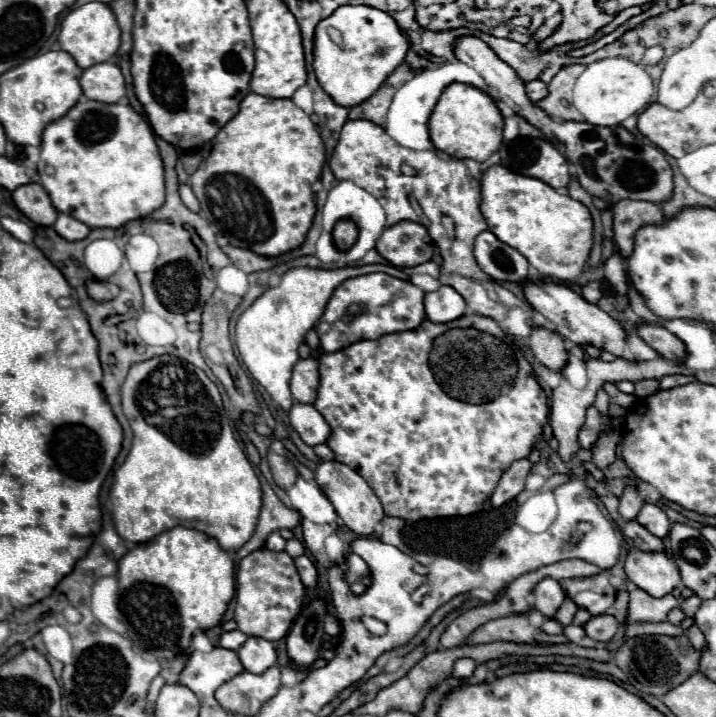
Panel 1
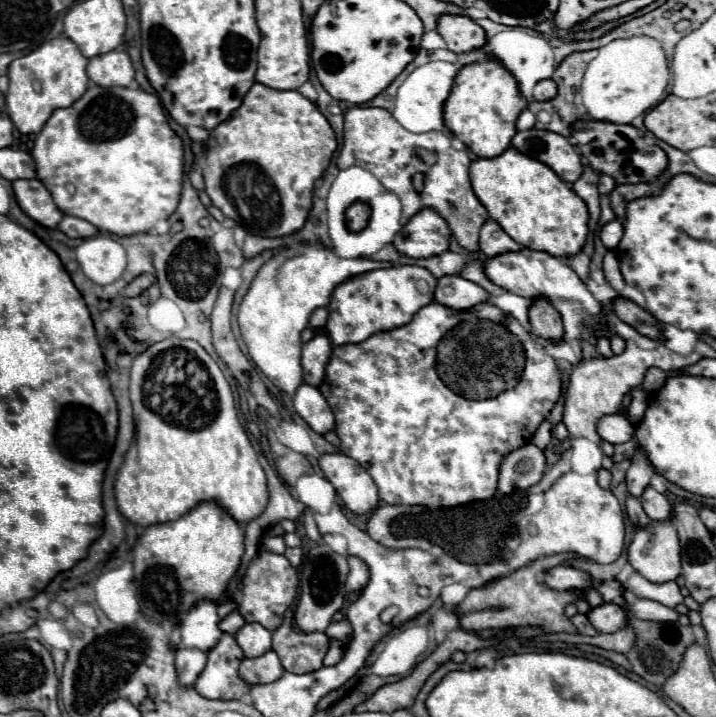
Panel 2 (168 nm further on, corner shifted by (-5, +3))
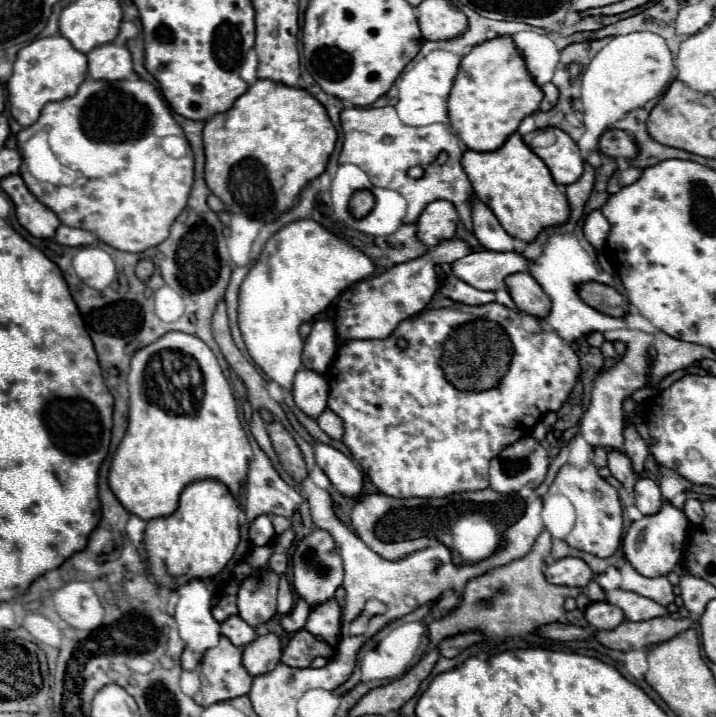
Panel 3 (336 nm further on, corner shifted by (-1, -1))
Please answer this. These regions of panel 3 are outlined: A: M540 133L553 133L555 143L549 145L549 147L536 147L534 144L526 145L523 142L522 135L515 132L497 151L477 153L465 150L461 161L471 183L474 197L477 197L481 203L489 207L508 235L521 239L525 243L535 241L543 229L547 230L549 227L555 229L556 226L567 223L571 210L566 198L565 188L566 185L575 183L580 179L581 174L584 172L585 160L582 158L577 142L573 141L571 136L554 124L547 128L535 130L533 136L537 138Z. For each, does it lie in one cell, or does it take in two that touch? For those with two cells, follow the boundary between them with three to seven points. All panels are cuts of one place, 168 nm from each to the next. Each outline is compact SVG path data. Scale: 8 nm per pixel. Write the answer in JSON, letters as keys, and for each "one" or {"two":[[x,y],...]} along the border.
{"A":{"two":[[531,145],[531,149],[542,160],[552,178],[564,189]]}}

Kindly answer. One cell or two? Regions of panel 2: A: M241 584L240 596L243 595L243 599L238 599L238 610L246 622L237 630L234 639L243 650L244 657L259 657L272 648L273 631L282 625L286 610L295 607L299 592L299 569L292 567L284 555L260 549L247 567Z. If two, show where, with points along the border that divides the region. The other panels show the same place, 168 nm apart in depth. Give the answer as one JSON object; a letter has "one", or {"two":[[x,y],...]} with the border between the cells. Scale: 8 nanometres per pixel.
{"A":{"two":[[246,622],[258,622],[272,632]]}}

